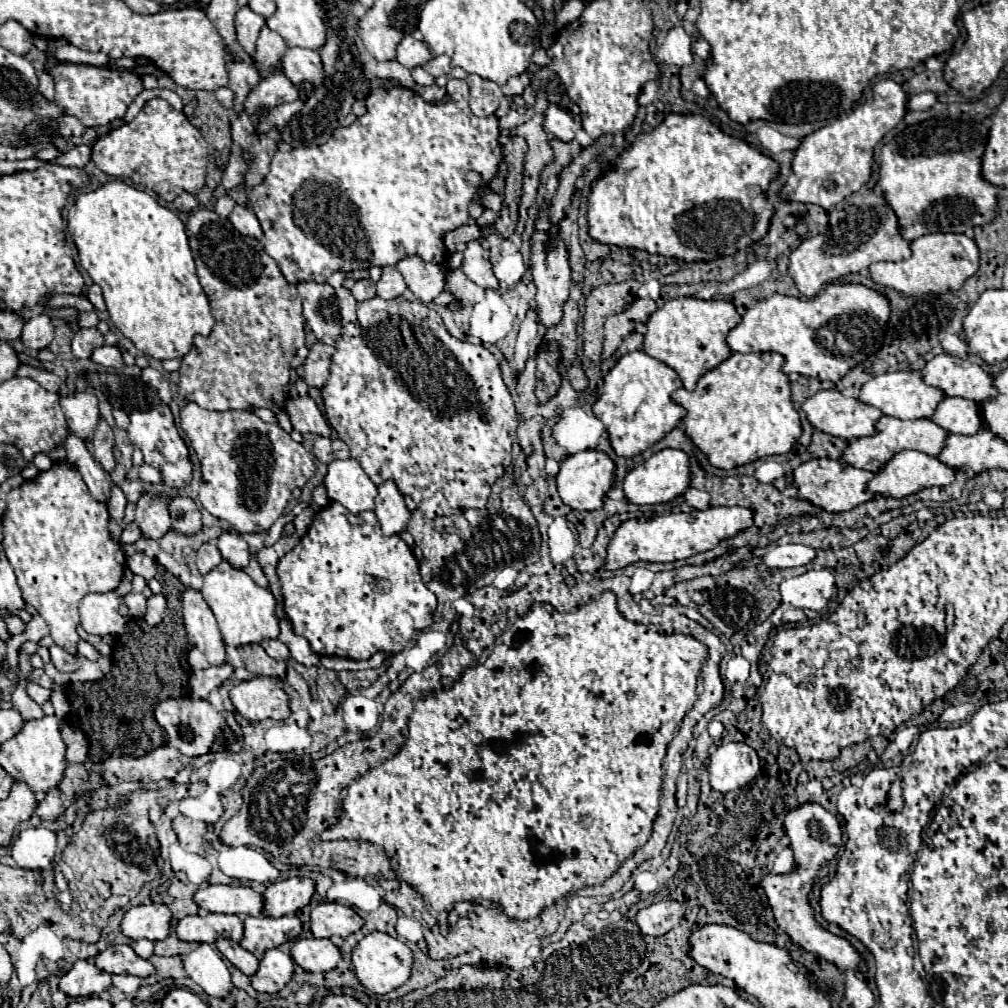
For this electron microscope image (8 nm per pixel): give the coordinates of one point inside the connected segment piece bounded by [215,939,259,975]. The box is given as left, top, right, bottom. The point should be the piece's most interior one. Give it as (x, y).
(242, 959)

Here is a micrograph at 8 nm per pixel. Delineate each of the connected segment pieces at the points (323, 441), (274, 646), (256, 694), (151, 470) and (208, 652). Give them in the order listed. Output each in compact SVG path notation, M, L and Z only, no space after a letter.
M317 437L315 445L313 445L313 453L321 463L331 463L335 459L333 451L331 451L331 439L327 439L327 437Z
M265 639L265 641L261 643L261 647L267 651L269 657L273 657L273 659L277 659L277 661L291 657L287 645L283 645L279 639Z
M255 677L239 683L231 689L231 703L237 713L251 723L263 719L287 719L291 715L289 699L273 677Z
M143 465L143 467L139 467L139 479L143 481L143 483L159 483L161 481L161 473L159 473L159 469L155 469L155 467L149 467L149 465Z
M189 587L183 593L183 621L191 645L197 647L211 665L225 665L225 643L221 643L223 639L215 615L205 603L201 591Z

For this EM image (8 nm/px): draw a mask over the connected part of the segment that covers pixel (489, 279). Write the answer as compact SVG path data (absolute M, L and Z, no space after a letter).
M469 241L467 249L463 251L465 261L461 265L461 271L479 287L483 289L499 289L499 281L495 279L491 271L489 251L479 245L479 241Z

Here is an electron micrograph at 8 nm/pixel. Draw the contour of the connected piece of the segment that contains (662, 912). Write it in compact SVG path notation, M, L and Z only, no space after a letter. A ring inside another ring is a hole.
M661 901L653 903L637 913L637 925L643 935L649 937L663 937L671 931L683 917L683 903L679 901Z

